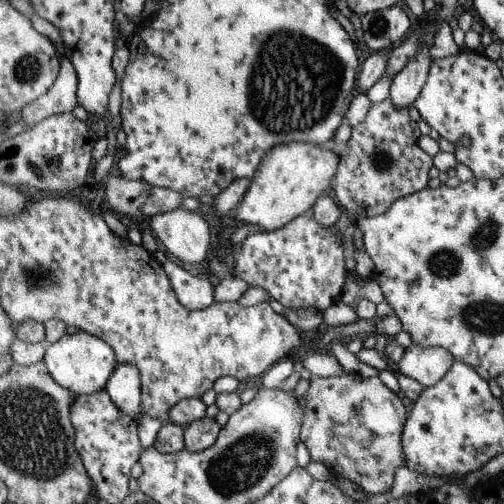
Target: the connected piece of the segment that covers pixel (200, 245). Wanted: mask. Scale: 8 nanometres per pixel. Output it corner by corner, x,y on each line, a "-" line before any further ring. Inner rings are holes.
180,207
174,208
170,212
157,214
151,218
150,229
160,244
160,247
168,253
172,253
180,262
200,264
212,252
212,232
210,232
210,224
195,211

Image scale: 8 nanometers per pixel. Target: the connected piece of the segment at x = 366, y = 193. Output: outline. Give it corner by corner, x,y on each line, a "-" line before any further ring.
390,97
382,102
372,103
366,118
353,127
350,140
339,155
340,164
338,164
338,172
334,176
334,188
331,191
331,195
339,206
346,208
350,212
355,212
359,218
381,215
398,198
414,194
414,192
427,187
430,170
434,167
433,160
417,143
418,139
414,137
408,111
409,108
406,108
406,110
396,108
392,104

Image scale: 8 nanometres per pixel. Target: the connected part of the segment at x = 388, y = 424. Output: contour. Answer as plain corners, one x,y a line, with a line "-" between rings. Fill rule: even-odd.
346,374
334,378
313,376
306,400
300,441
308,449
311,460
325,464
332,476
351,480
370,495
391,490
394,473
404,466
401,436
408,414
401,398
388,389
379,377
358,378

